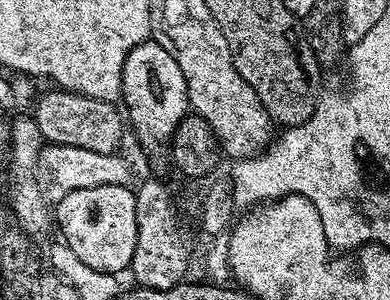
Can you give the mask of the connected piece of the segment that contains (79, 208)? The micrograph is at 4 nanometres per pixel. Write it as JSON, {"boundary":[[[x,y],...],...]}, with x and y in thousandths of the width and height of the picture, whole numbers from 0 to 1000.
{"boundary":[[[262,620],[259,627],[208,627],[197,640],[177,640],[151,673],[138,677],[136,727],[146,743],[151,737],[151,767],[162,777],[159,803],[169,810],[177,827],[187,833],[190,850],[208,867],[210,880],[223,880],[231,893],[246,897],[249,907],[292,913],[297,920],[313,917],[333,890],[341,867],[341,827],[351,827],[351,680],[346,677],[346,633],[326,620]]]}

